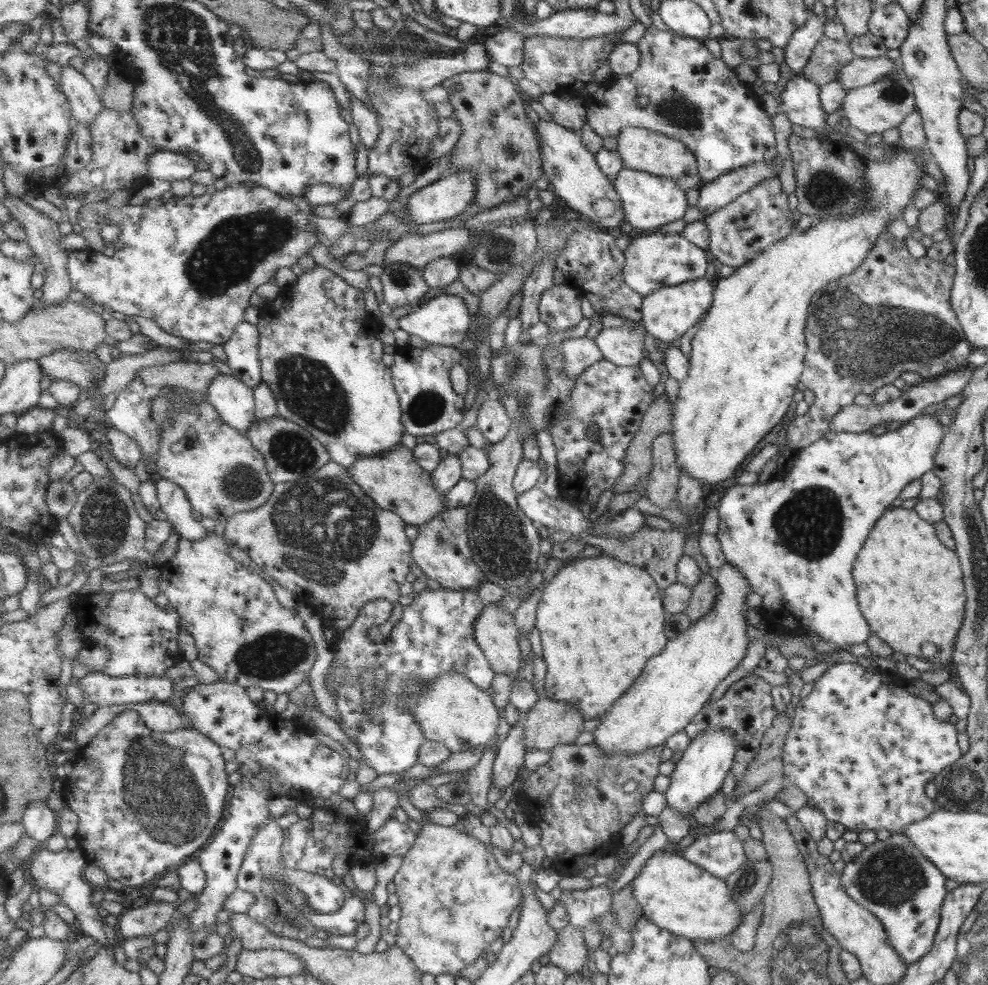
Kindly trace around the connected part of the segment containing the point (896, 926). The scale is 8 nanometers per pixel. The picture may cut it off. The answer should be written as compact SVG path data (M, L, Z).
M892 832L890 838L877 839L864 848L852 862L847 862L841 874L841 887L859 906L868 910L883 924L890 947L906 962L906 967L918 962L933 950L938 926L941 922L941 909L946 894L946 878L928 858L918 852L918 848L902 833Z

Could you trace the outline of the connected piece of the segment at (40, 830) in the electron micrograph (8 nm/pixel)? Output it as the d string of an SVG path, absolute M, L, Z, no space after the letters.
M38 800L28 806L28 814L26 814L23 824L28 835L45 844L58 833L59 817L46 802Z

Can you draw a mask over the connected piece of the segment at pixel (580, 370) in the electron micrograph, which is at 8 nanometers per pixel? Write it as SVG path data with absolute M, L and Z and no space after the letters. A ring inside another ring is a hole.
M588 336L566 339L562 352L564 352L564 368L572 376L572 380L576 381L591 366L605 358L595 339Z

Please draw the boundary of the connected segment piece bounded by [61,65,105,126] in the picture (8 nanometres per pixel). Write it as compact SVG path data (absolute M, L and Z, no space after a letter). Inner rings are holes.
M72 65L63 67L61 84L64 92L68 94L74 117L90 126L94 125L98 115L105 109L103 97L98 94L96 86Z

